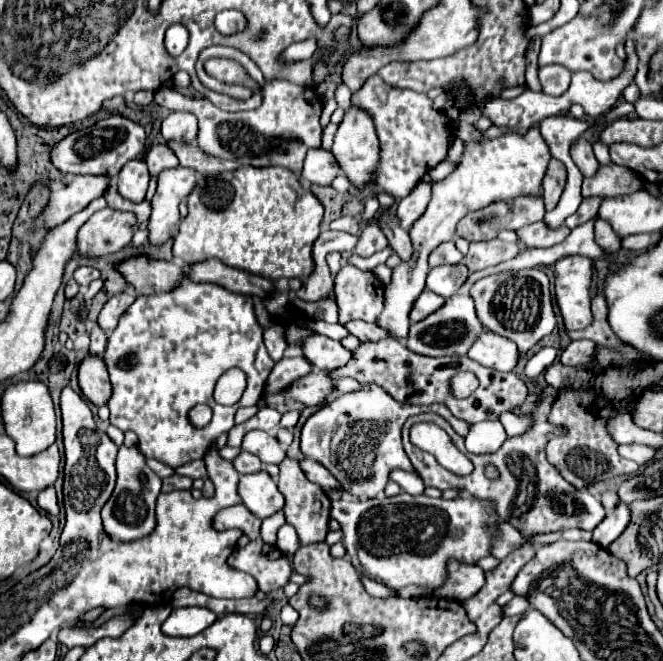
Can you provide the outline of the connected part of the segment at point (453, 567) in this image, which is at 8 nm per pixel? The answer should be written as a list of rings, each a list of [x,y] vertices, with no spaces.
[[[448,560],[448,576],[444,584],[434,592],[434,596],[446,600],[468,600],[484,584],[484,570],[476,564],[460,564],[458,560]]]

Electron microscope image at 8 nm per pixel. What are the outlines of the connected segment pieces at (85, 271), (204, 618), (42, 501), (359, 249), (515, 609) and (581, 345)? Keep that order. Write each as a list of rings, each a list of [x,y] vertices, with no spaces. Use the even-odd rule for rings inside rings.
[[[80,266],[76,272],[74,272],[74,280],[82,286],[82,288],[86,288],[92,280],[98,280],[100,278],[100,272],[96,270],[96,268],[92,268],[92,266]]]
[[[176,608],[162,624],[166,636],[196,636],[216,622],[216,614],[208,608]]]
[[[52,486],[44,488],[44,490],[38,494],[38,506],[40,506],[46,514],[52,514],[52,516],[56,516],[56,514],[60,512],[58,502],[56,502],[56,492],[54,492]]]
[[[374,222],[366,224],[362,228],[360,240],[356,244],[356,254],[360,254],[360,256],[372,256],[374,252],[380,252],[384,248],[388,248],[386,236],[380,232],[380,228]]]
[[[514,596],[504,608],[502,608],[502,614],[506,614],[506,616],[512,616],[512,614],[522,614],[522,612],[526,612],[530,608],[530,604],[528,604],[528,600],[526,598],[520,598],[520,596]]]
[[[592,340],[570,342],[570,346],[566,350],[562,350],[562,354],[560,354],[560,362],[570,364],[570,366],[590,364],[596,356],[596,348],[598,348],[598,344]]]

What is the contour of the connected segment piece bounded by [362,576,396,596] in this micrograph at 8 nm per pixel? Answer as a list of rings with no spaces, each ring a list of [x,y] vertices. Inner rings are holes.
[[[362,576],[362,584],[364,584],[366,592],[372,594],[372,596],[394,596],[394,594],[396,594],[396,592],[390,590],[386,584],[380,584],[380,582],[374,582],[374,580],[368,580],[366,576]]]

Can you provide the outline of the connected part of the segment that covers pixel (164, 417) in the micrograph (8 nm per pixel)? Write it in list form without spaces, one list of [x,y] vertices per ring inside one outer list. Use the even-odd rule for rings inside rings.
[[[184,280],[180,288],[172,292],[160,292],[156,296],[138,296],[136,302],[124,312],[116,330],[108,338],[108,348],[104,352],[104,362],[108,366],[112,382],[112,398],[108,400],[110,424],[118,426],[122,432],[132,430],[138,436],[138,450],[146,458],[158,458],[172,468],[186,462],[204,458],[214,438],[222,432],[228,432],[234,426],[234,414],[238,406],[218,406],[214,402],[214,386],[218,378],[230,370],[240,368],[248,376],[246,388],[246,406],[258,404],[264,392],[266,378],[274,366],[274,360],[268,356],[262,340],[264,328],[258,322],[254,310],[254,298],[228,292],[218,284],[194,284]],[[196,404],[208,404],[214,410],[212,422],[198,430],[188,422],[188,410]]]

